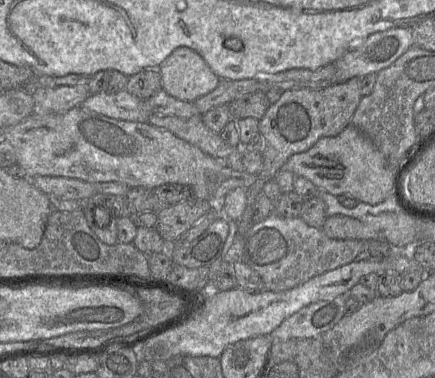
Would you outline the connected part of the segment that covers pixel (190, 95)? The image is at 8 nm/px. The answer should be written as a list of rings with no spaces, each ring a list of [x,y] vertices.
[[[188,47],[175,49],[158,69],[162,90],[182,101],[194,102],[220,83],[205,60]]]

